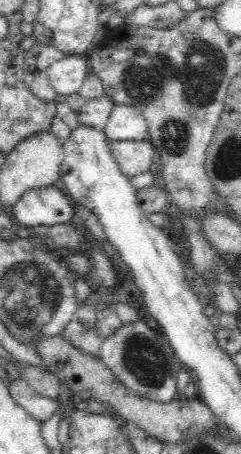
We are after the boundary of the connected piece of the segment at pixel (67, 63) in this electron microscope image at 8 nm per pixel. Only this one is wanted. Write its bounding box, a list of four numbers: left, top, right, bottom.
[47,54,89,97]

